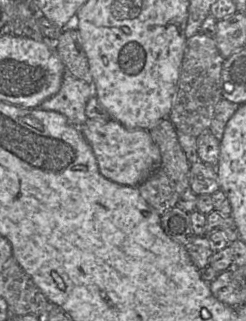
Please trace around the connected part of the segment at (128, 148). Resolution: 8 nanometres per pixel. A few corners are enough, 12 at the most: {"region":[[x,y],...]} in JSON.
{"region":[[88,118],[101,175],[137,187],[160,165],[147,130]]}

